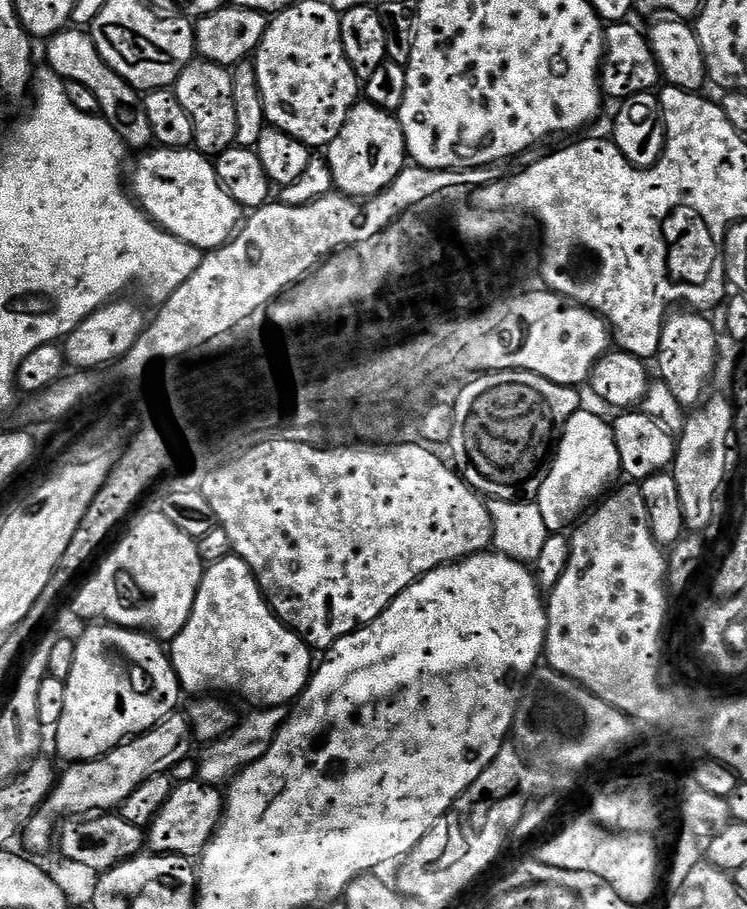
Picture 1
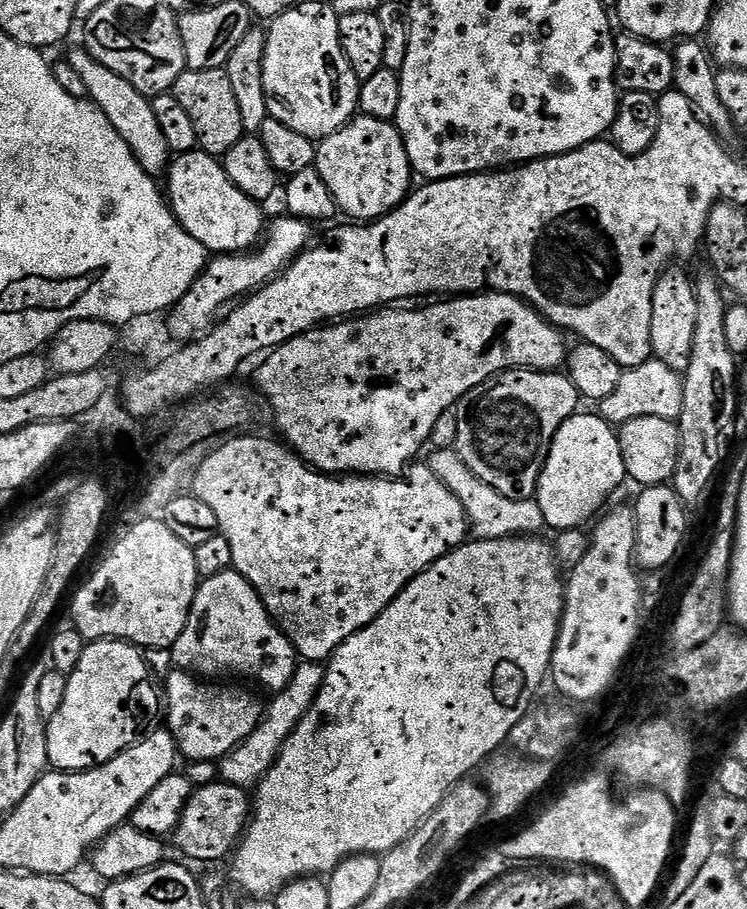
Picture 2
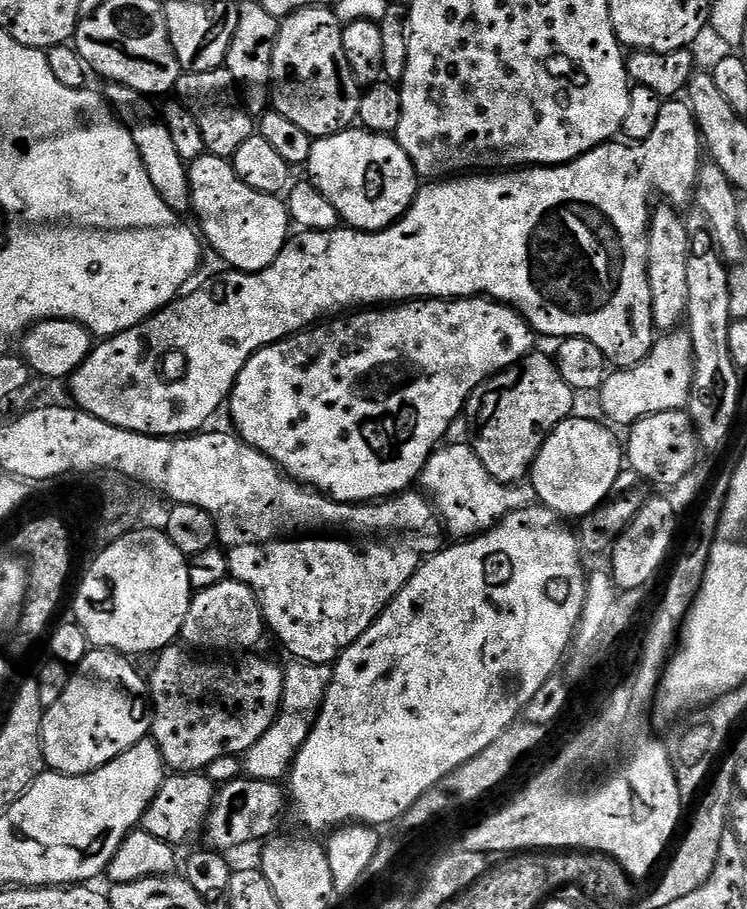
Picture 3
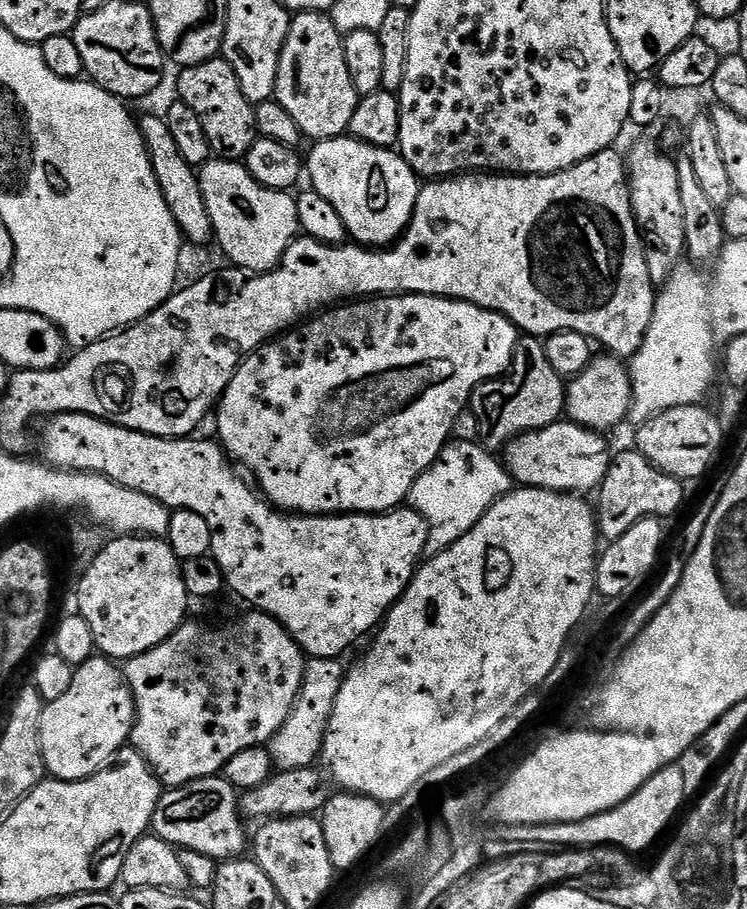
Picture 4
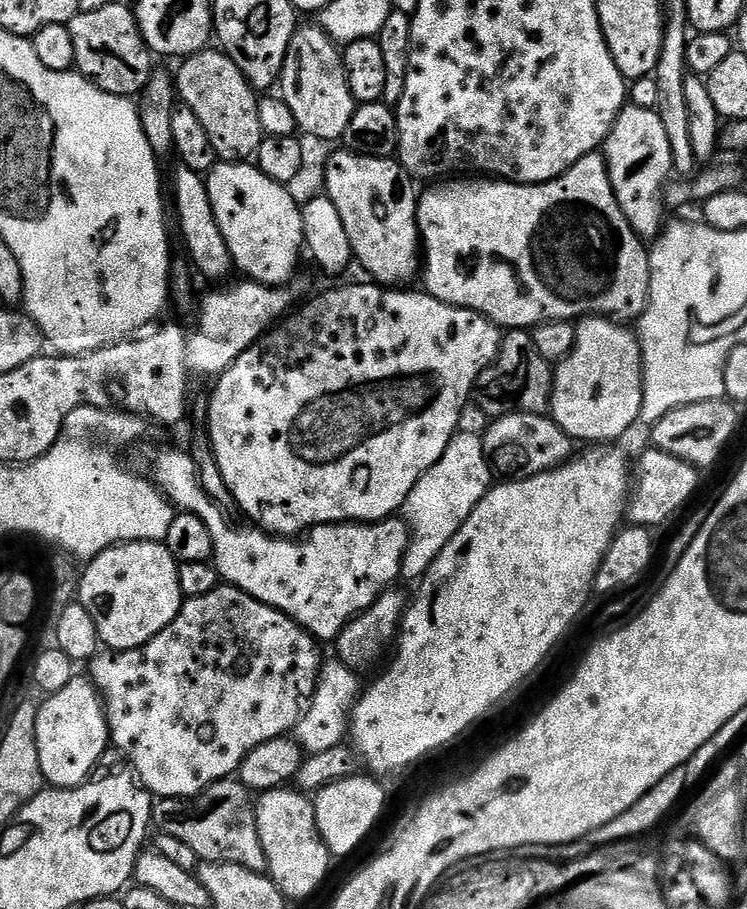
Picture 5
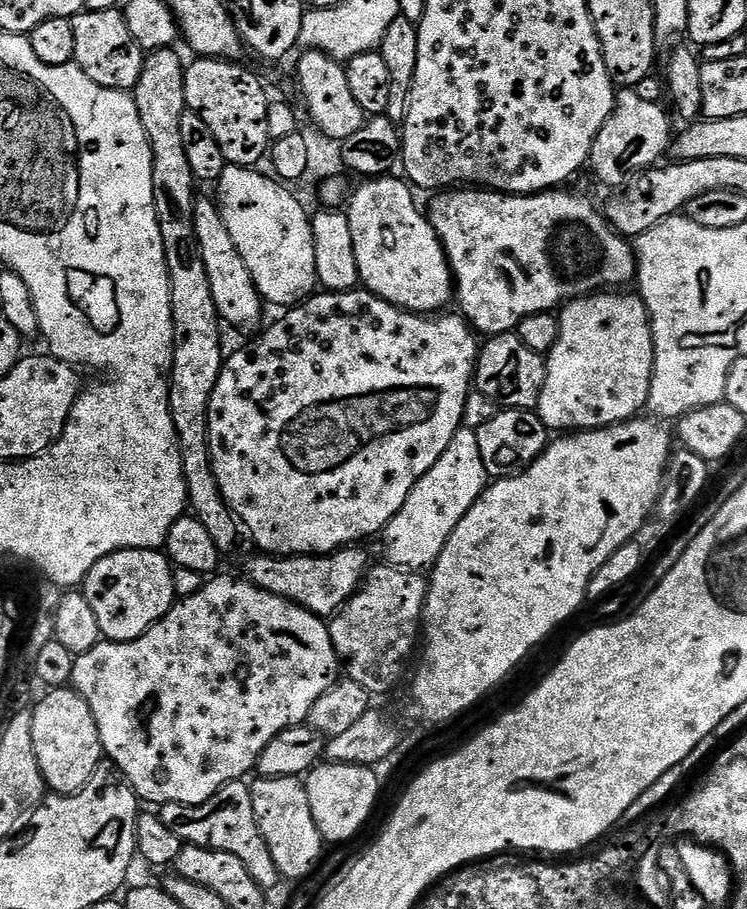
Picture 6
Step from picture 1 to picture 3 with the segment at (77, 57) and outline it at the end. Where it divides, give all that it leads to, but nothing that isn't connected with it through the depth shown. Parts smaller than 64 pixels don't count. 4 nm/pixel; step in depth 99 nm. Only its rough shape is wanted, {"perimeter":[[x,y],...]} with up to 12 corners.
{"perimeter":[[109,83],[106,99],[177,214],[192,206],[188,164],[149,97]]}

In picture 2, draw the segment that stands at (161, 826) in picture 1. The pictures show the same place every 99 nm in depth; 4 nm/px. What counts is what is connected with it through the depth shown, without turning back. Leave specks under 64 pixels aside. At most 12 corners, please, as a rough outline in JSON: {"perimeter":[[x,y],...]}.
{"perimeter":[[223,782],[196,788],[174,839],[192,860],[231,857],[250,796]]}

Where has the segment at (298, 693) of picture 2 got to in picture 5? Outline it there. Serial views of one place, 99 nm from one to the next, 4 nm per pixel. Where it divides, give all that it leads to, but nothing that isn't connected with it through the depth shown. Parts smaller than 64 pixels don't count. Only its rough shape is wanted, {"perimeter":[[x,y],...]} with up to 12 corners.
{"perimeter":[[321,663],[294,729],[310,756],[349,739],[361,677]]}

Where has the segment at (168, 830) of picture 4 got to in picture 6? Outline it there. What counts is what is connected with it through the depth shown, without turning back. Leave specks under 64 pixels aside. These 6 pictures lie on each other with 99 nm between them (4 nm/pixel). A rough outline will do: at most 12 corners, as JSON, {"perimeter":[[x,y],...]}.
{"perimeter":[[251,787],[198,806],[165,804],[181,845],[226,850],[271,890],[282,877],[254,818]]}

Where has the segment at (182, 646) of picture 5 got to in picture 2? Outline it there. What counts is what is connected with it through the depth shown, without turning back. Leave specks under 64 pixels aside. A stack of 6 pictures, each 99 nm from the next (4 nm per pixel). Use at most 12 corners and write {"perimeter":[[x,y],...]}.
{"perimeter":[[172,670],[166,728],[185,761],[220,761],[265,705],[244,688]]}

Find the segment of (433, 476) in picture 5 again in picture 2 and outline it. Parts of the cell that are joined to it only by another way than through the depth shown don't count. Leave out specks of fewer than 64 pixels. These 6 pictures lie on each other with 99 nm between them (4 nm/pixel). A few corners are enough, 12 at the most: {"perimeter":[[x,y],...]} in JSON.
{"perimeter":[[455,448],[429,470],[462,502],[475,539],[540,534],[534,498],[486,486]]}

